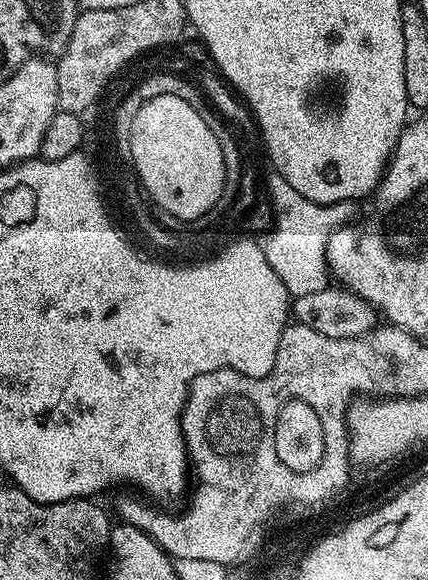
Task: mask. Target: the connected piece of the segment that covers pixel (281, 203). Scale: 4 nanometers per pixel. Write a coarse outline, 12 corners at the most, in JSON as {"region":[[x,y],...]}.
{"region":[[267,173],[262,244],[289,297],[329,287],[325,252],[353,205],[319,204]]}

